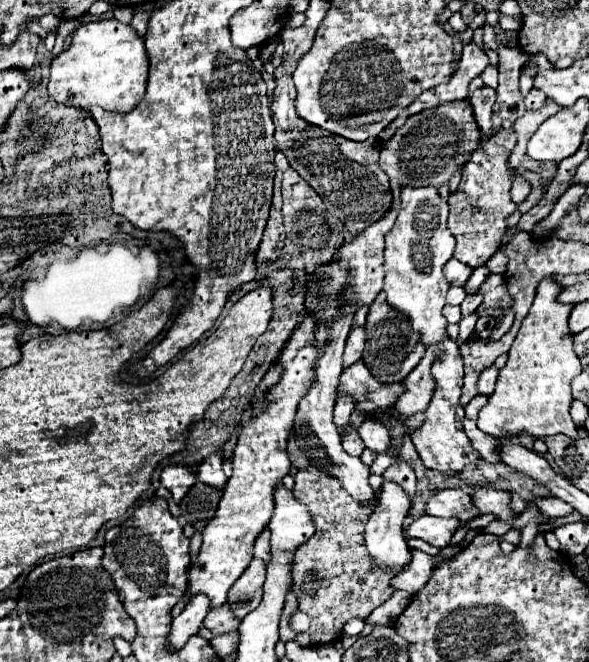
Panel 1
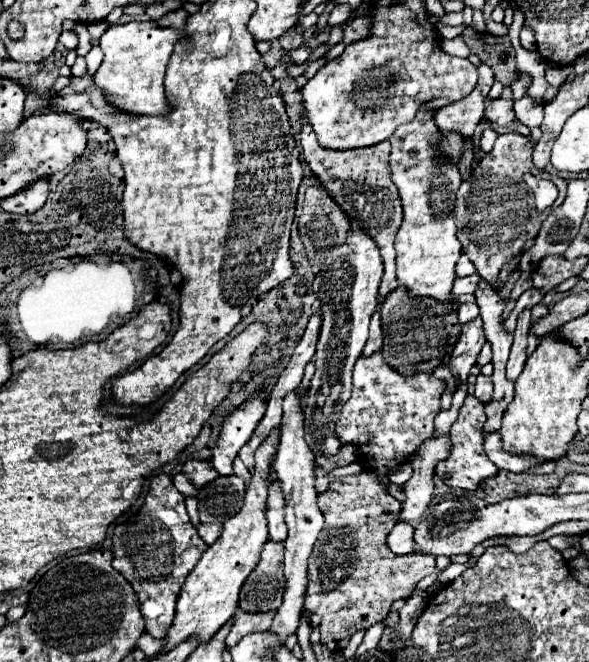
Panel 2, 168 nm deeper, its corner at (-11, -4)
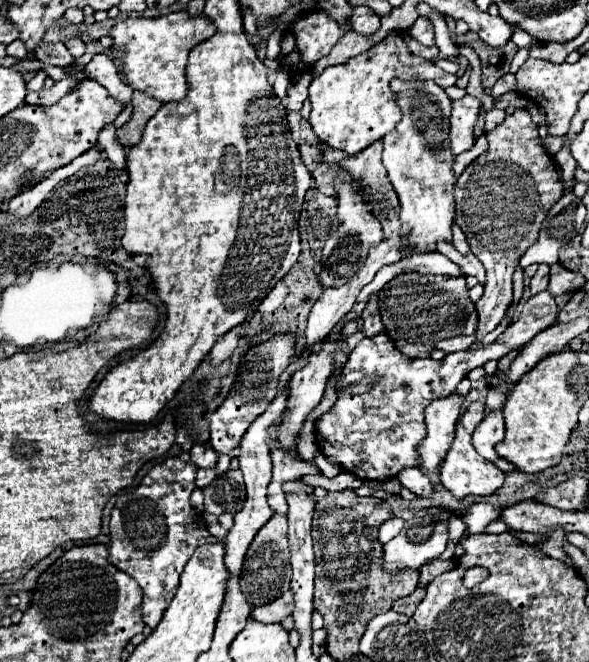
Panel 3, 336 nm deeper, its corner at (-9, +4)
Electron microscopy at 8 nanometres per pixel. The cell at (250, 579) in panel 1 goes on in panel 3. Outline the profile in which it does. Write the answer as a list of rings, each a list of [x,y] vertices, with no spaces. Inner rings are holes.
[[[273,515],[261,531],[255,535],[253,543],[247,549],[243,571],[241,571],[241,591],[245,599],[251,605],[263,605],[277,597],[281,597],[289,589],[289,547],[285,539],[285,527],[287,517],[285,515]]]

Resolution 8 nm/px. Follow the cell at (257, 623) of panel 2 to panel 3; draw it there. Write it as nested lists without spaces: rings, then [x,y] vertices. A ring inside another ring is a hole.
[[[287,591],[279,599],[267,603],[267,605],[253,607],[249,617],[259,623],[281,623],[281,619],[291,615],[291,611],[293,611],[293,591]]]

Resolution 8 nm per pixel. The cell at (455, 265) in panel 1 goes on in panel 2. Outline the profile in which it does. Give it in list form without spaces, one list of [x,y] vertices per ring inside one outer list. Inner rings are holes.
[[[461,255],[459,261],[457,261],[457,275],[467,277],[467,275],[473,275],[473,273],[475,273],[475,265],[467,259],[467,255]]]

